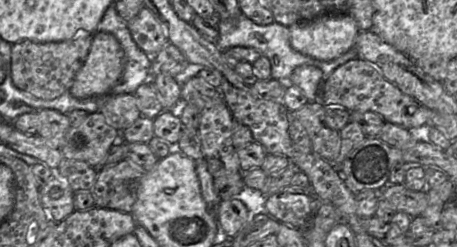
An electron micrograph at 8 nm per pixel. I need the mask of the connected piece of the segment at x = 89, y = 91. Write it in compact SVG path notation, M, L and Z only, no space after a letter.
M95 31L89 54L77 72L69 92L78 99L104 96L119 82L125 61L117 38Z

